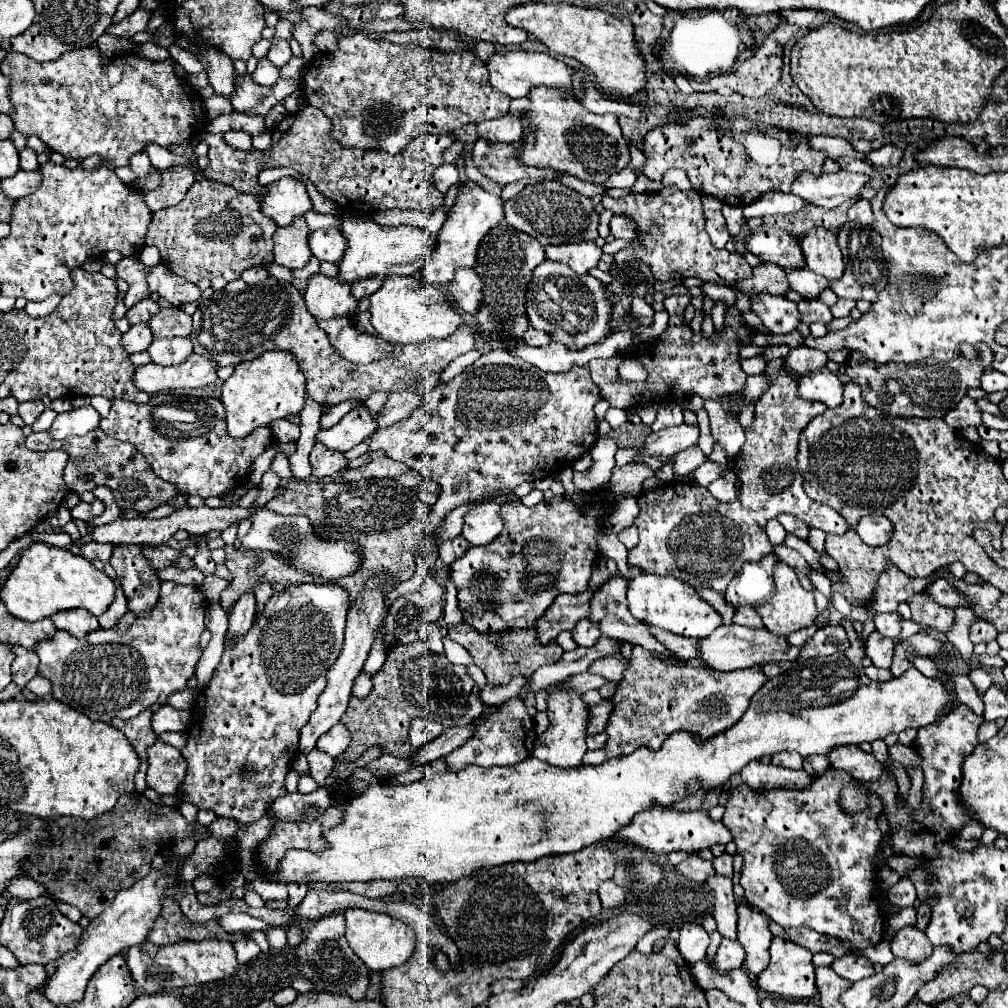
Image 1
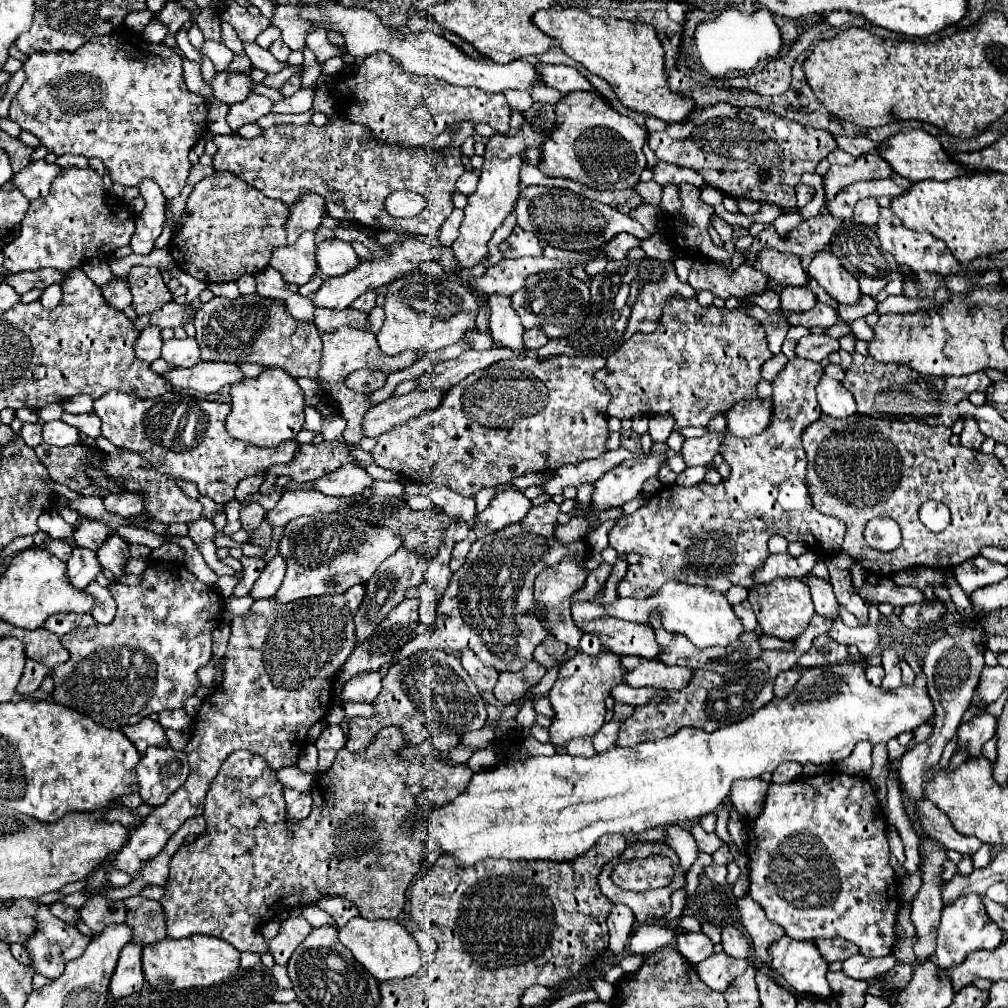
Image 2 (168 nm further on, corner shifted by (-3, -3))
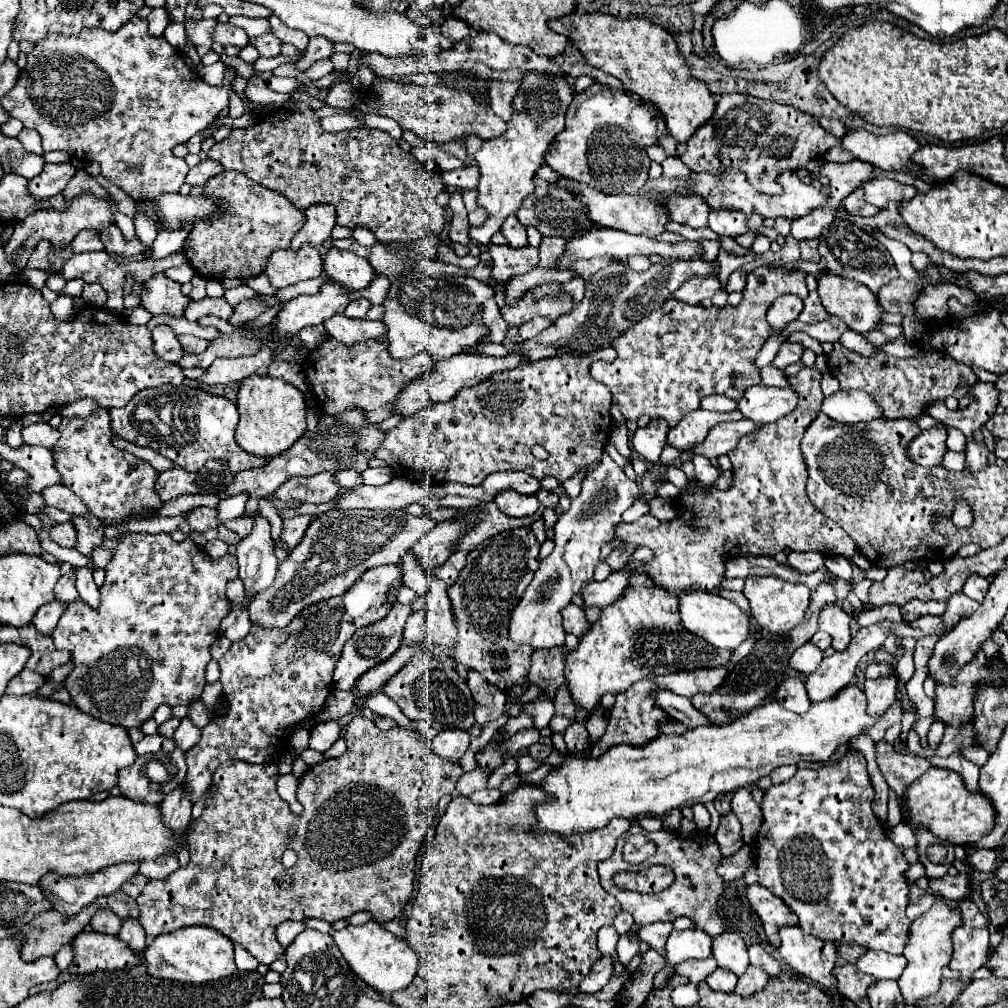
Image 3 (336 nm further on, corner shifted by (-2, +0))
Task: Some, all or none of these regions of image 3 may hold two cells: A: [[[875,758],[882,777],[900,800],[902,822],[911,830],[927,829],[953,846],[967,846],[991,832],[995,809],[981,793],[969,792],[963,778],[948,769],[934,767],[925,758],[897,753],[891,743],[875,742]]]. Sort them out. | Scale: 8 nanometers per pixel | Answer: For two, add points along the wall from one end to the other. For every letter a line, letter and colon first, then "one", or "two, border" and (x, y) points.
A: two, border (932, 766), (906, 787), (901, 800)

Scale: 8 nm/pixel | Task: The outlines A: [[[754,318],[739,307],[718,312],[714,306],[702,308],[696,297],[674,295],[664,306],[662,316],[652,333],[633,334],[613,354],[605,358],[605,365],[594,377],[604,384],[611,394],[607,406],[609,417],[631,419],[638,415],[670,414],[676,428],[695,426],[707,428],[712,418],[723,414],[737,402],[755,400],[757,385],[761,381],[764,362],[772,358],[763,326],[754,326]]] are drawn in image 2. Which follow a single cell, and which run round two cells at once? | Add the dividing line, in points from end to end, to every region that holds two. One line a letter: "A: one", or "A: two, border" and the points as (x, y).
A: one

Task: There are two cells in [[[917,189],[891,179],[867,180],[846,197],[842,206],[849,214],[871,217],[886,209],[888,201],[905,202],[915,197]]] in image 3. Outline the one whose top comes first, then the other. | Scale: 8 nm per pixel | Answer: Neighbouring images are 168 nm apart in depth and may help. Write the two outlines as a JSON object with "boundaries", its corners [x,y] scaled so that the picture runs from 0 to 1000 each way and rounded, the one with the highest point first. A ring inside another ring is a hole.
{"boundaries":[[[[884,178],[860,179],[855,182],[857,198],[873,207],[879,207],[881,199],[898,200],[908,195],[910,188],[906,184],[899,184]]],[[[855,185],[851,186],[843,194],[840,194],[839,198],[835,200],[835,204],[842,212],[853,213],[855,215],[864,215],[873,209],[871,205],[857,198],[857,188]]]]}

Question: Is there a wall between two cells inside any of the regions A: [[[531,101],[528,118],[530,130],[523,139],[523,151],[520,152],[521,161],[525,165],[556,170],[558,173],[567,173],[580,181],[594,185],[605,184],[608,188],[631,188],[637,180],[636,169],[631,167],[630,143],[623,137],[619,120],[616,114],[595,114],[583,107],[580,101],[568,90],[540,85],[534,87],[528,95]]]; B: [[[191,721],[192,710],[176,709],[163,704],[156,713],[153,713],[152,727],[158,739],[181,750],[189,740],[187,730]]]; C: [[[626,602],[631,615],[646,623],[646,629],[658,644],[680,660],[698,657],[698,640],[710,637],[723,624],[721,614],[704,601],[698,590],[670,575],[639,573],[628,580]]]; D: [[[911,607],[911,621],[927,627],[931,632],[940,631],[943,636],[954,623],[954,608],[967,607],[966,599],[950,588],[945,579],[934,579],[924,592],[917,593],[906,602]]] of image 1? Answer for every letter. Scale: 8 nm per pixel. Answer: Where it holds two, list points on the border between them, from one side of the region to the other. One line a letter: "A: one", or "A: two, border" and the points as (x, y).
A: two, border (630, 166), (615, 172), (605, 183)
B: two, border (186, 731), (165, 731), (158, 736)
C: two, border (646, 624), (654, 624), (678, 635), (692, 637), (697, 640)
D: two, border (922, 593), (927, 594), (940, 604), (953, 608)

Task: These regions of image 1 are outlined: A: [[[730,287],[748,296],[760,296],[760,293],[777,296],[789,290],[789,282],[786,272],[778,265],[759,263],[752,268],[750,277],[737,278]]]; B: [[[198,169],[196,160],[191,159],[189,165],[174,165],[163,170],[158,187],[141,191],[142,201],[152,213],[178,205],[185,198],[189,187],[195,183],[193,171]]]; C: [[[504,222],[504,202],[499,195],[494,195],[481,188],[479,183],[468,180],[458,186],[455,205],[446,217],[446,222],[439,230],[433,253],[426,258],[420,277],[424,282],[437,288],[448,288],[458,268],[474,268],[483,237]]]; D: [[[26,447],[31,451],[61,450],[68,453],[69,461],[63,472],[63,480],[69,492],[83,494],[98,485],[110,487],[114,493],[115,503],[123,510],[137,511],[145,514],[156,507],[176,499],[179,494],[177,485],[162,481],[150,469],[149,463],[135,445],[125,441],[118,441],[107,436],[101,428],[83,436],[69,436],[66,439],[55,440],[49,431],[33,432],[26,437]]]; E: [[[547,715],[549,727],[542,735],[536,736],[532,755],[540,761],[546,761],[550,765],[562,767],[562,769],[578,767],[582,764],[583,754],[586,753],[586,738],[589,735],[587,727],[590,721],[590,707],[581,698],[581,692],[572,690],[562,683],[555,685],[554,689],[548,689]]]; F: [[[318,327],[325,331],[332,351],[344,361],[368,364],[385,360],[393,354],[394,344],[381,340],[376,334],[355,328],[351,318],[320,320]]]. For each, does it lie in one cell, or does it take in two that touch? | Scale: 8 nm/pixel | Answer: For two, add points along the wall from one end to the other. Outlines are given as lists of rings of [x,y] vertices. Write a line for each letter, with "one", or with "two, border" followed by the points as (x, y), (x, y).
A: one
B: one
C: one
D: one
E: one
F: one

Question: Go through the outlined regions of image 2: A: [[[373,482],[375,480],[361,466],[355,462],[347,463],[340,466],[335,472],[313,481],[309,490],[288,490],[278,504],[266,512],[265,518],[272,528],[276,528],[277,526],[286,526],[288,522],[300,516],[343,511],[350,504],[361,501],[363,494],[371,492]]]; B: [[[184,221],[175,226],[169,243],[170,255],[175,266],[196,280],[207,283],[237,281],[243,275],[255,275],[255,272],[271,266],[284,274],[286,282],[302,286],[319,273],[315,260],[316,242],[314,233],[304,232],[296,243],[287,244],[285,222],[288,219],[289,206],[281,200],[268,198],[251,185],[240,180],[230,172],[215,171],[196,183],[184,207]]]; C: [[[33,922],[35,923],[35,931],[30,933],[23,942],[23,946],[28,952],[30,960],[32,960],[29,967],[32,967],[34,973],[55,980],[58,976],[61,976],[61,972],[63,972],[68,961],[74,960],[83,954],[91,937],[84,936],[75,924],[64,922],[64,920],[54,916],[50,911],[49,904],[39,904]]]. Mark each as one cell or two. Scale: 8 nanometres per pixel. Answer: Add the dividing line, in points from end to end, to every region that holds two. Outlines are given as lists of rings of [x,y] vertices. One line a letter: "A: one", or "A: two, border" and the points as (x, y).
A: two, border (311, 488), (327, 495), (361, 496)
B: two, border (286, 243), (276, 246), (271, 251), (270, 264)
C: one

